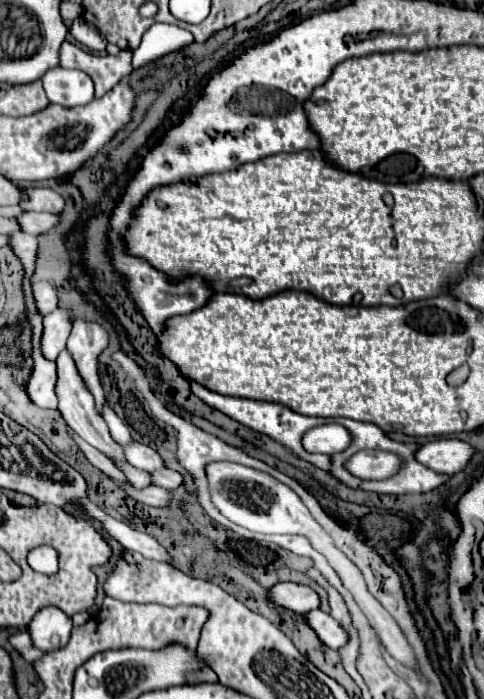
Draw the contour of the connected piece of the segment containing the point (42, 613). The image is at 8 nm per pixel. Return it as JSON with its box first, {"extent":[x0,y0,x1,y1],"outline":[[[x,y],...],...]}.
{"extent":[28,606,72,652],"outline":[[[46,606],[38,610],[38,614],[28,624],[28,634],[32,640],[32,646],[50,652],[64,648],[72,630],[72,620],[56,606]]]}

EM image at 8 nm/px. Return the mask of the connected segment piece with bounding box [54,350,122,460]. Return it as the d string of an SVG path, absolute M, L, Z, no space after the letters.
M66 350L60 352L58 360L56 360L56 386L54 392L58 396L58 410L64 416L66 424L80 436L84 438L88 444L92 444L94 448L98 448L102 454L122 460L122 448L118 448L118 444L114 444L106 422L100 416L94 416L94 400L90 396L90 392L86 392L86 388L82 388L82 380L78 380L78 372L74 368L74 360L70 360L70 354Z

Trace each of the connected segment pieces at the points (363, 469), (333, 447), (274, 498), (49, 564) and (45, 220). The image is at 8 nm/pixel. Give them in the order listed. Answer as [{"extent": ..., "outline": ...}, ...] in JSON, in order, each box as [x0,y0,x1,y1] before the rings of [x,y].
[{"extent":[344,450,400,480],"outline":[[[378,450],[356,452],[344,464],[344,468],[360,480],[384,480],[390,474],[398,472],[398,466],[400,466],[398,456],[390,452],[378,452]]]},{"extent":[302,424,350,454],"outline":[[[324,424],[310,428],[302,436],[302,446],[306,452],[320,452],[320,454],[336,454],[346,448],[350,442],[350,434],[340,424]]]},{"extent":[206,462,334,552],"outline":[[[210,462],[206,464],[206,478],[210,500],[216,510],[230,522],[260,534],[300,534],[310,540],[310,544],[324,552],[326,544],[334,544],[326,530],[310,516],[308,508],[288,486],[278,482],[266,472],[234,464],[234,462]]]},{"extent":[28,544,58,576],"outline":[[[48,544],[36,546],[28,554],[28,566],[40,574],[48,574],[48,576],[56,574],[58,572],[58,552]]]},{"extent":[16,210,58,236],"outline":[[[24,210],[18,218],[16,218],[20,230],[24,234],[30,234],[30,236],[40,236],[42,232],[50,230],[52,226],[58,224],[58,216],[54,214],[44,214],[44,212],[30,212],[30,210]]]}]

